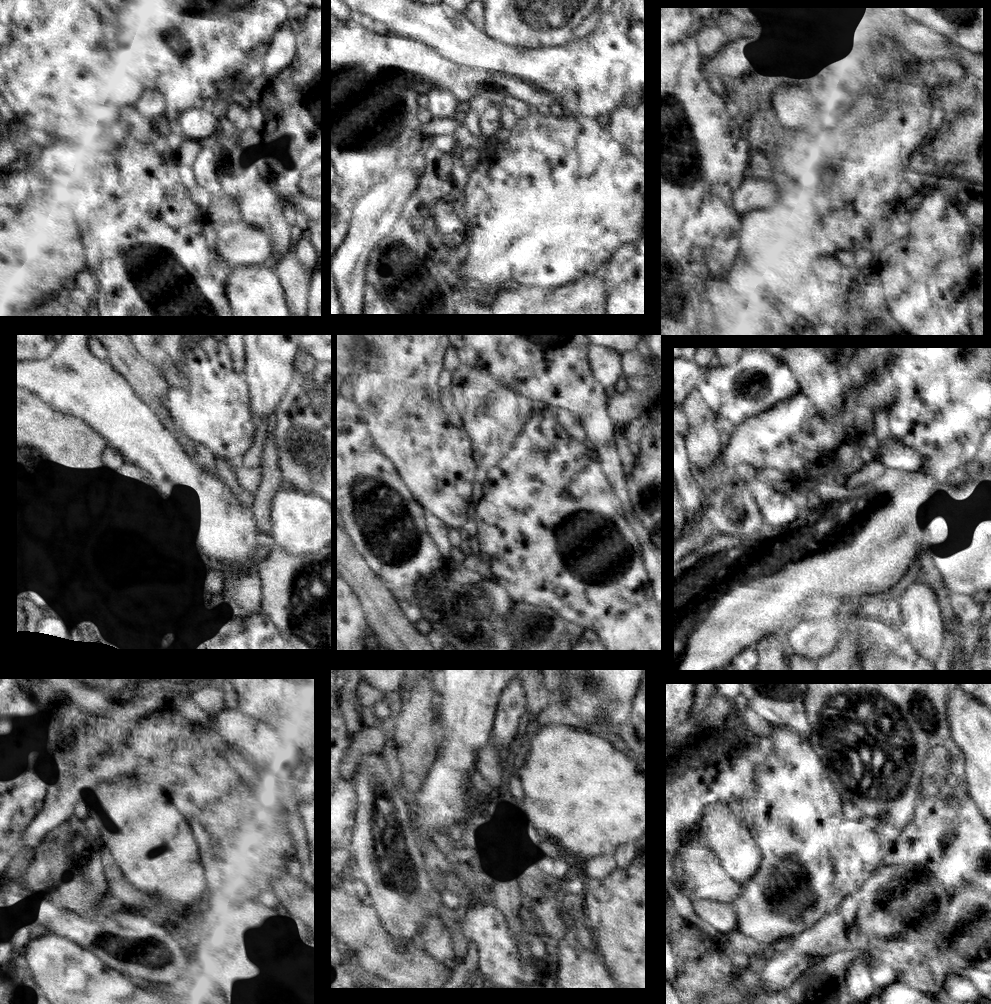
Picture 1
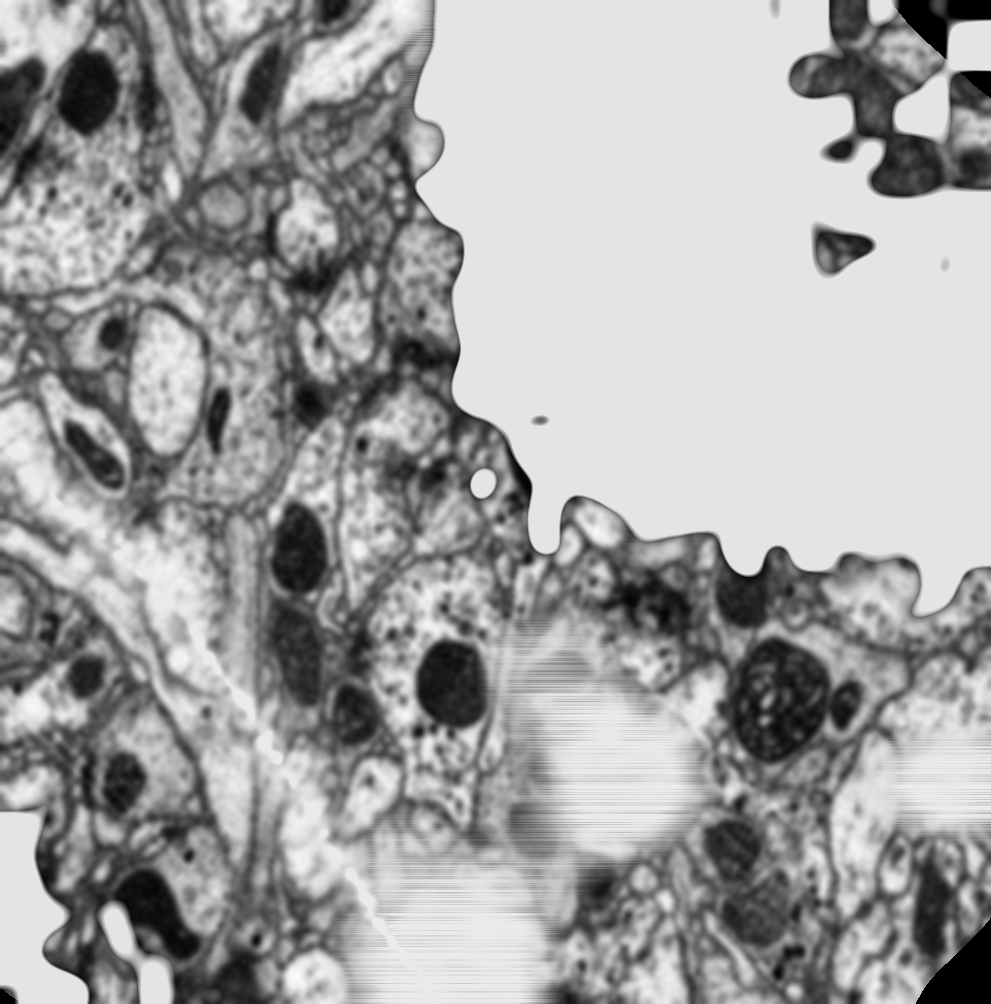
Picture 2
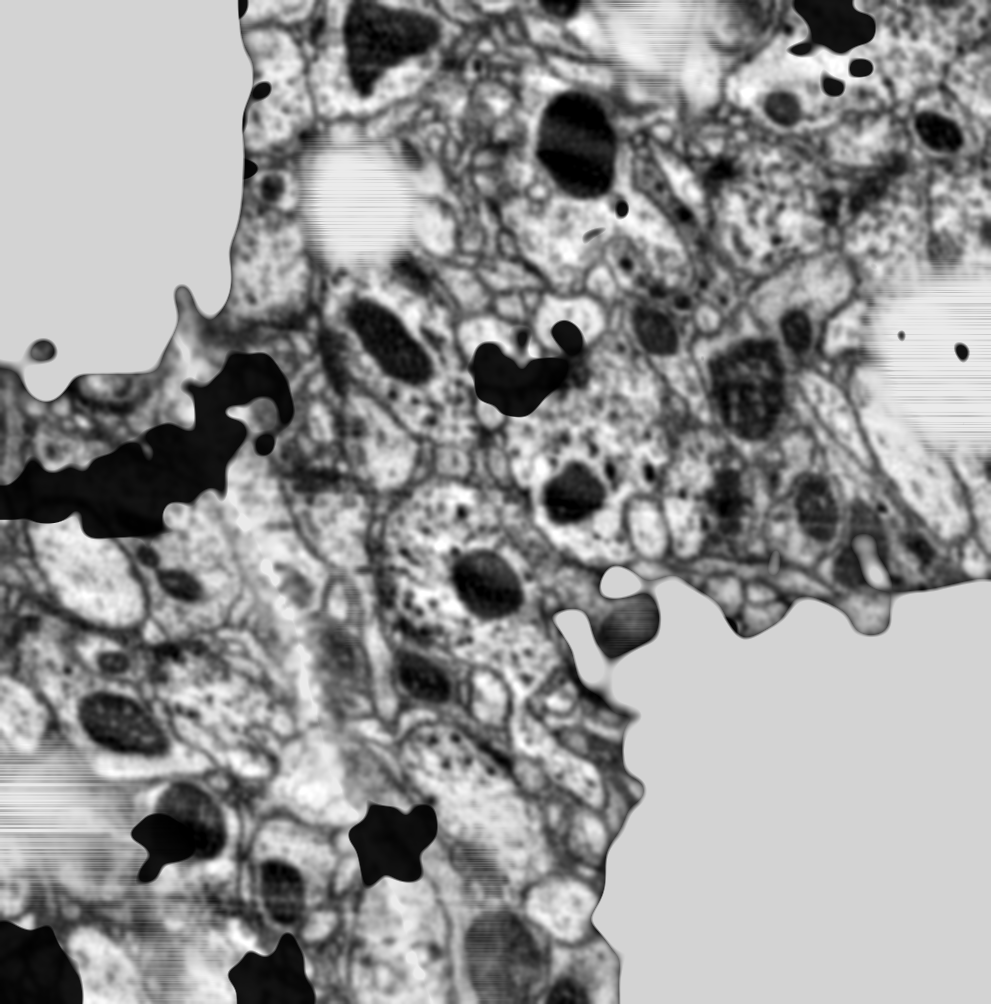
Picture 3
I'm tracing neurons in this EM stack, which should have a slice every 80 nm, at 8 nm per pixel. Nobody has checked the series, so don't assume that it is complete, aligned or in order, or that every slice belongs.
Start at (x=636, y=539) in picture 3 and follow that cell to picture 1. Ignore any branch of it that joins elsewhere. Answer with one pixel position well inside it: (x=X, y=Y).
(x=740, y=856)

